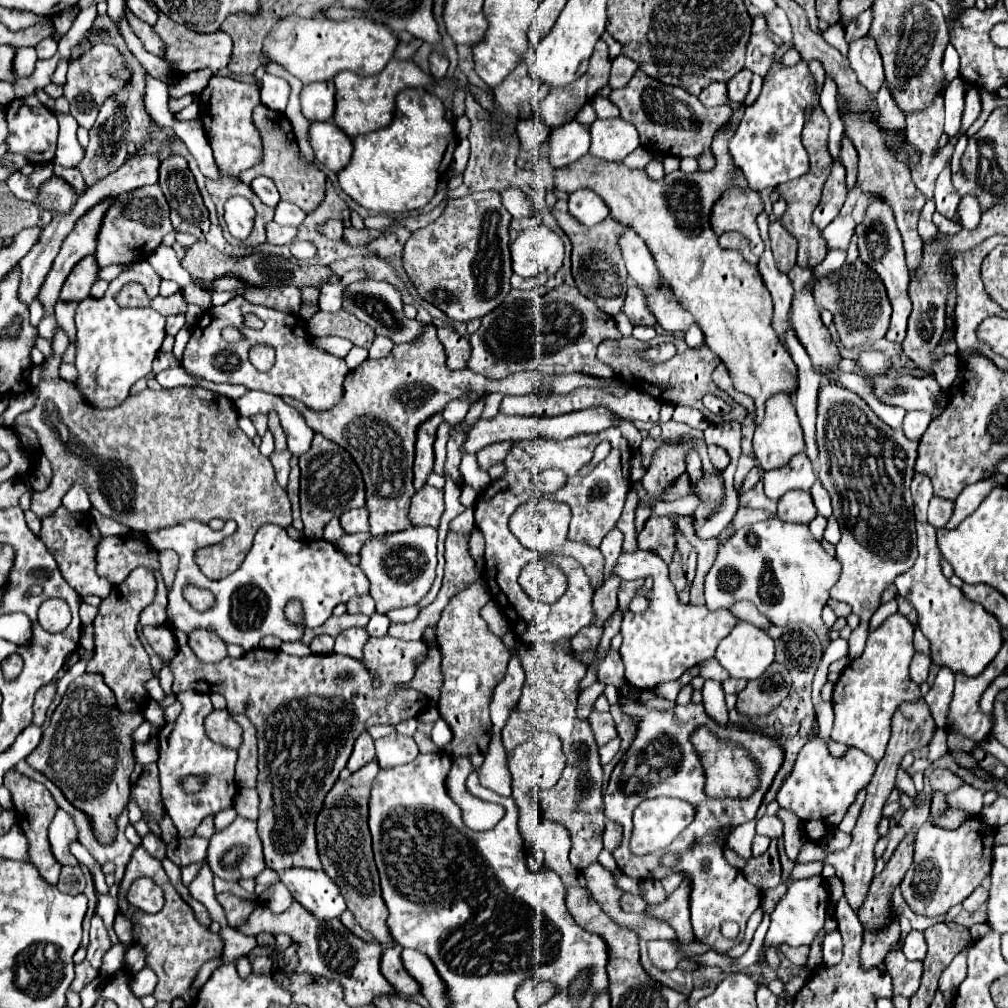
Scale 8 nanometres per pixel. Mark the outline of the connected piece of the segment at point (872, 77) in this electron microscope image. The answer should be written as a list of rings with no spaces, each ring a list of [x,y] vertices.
[[[863,35],[849,43],[849,63],[855,69],[859,81],[871,91],[877,93],[883,83],[883,61],[873,37]]]

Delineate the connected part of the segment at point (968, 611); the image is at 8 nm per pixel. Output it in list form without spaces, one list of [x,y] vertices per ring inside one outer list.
[[[915,475],[911,483],[913,503],[915,503],[915,519],[917,519],[918,557],[911,571],[899,575],[895,579],[895,587],[901,597],[905,597],[919,613],[919,629],[931,643],[931,659],[937,665],[945,665],[953,669],[953,673],[963,671],[967,675],[979,675],[991,659],[1001,649],[1001,625],[995,615],[987,613],[983,605],[967,599],[963,591],[949,583],[949,579],[941,571],[941,553],[937,547],[936,529],[927,521],[927,505],[933,497],[931,481],[923,475]]]

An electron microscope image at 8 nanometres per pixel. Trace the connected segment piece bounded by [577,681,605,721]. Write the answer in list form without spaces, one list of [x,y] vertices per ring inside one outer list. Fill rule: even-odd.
[[[599,681],[595,683],[595,685],[591,685],[589,689],[585,689],[581,695],[579,695],[579,701],[577,701],[577,717],[579,719],[587,719],[589,717],[589,713],[593,711],[593,705],[595,705],[595,701],[597,701],[597,697],[603,693],[603,689],[605,689],[605,685],[601,685]]]

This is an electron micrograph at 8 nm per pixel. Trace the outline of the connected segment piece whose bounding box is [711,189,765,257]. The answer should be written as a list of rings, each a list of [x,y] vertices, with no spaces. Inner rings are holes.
[[[731,189],[727,193],[723,193],[725,197],[721,197],[721,203],[715,203],[713,209],[713,217],[711,217],[711,227],[719,237],[723,233],[736,231],[743,233],[750,241],[750,248],[753,254],[760,257],[765,249],[761,237],[759,237],[759,229],[757,229],[757,215],[763,211],[763,201],[759,197],[757,191],[751,189]],[[727,215],[727,225],[723,223]],[[739,225],[739,227],[735,227]]]

